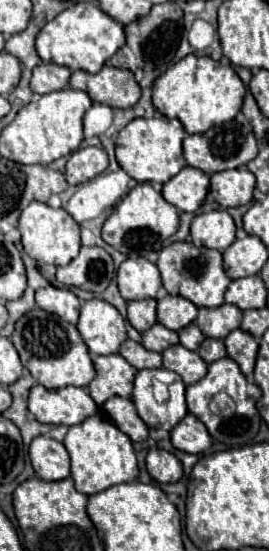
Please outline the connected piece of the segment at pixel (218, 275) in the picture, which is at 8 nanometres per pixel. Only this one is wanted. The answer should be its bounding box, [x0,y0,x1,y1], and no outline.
[157,242,231,308]

